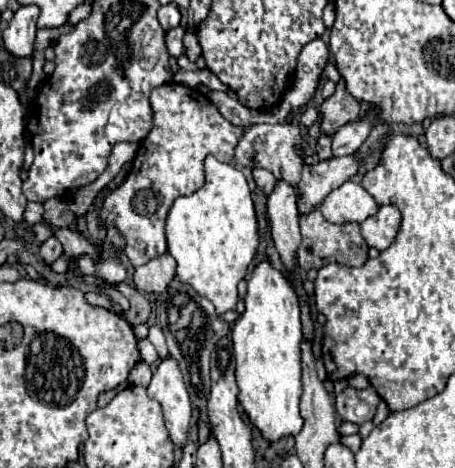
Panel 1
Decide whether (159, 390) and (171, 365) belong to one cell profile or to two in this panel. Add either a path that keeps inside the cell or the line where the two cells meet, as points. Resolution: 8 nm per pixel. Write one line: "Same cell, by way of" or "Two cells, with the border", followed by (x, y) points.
Same cell, by way of (159, 383)

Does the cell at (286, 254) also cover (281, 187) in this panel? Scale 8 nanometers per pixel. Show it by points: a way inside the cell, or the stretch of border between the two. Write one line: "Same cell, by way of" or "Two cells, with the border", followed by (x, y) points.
Same cell, by way of (285, 236)

